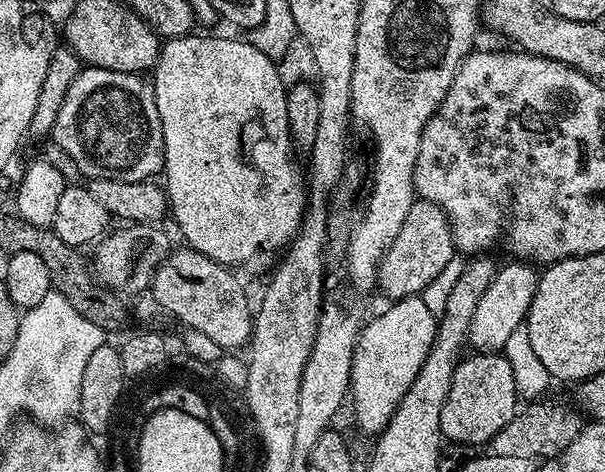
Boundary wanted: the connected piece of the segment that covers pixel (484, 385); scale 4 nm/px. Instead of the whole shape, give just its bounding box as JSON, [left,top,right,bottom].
[441,352,519,446]

